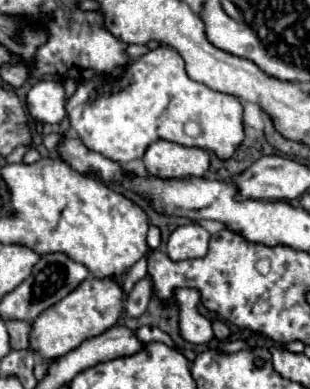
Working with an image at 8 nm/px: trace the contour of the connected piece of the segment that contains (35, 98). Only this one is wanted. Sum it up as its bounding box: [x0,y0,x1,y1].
[28,79,66,123]

